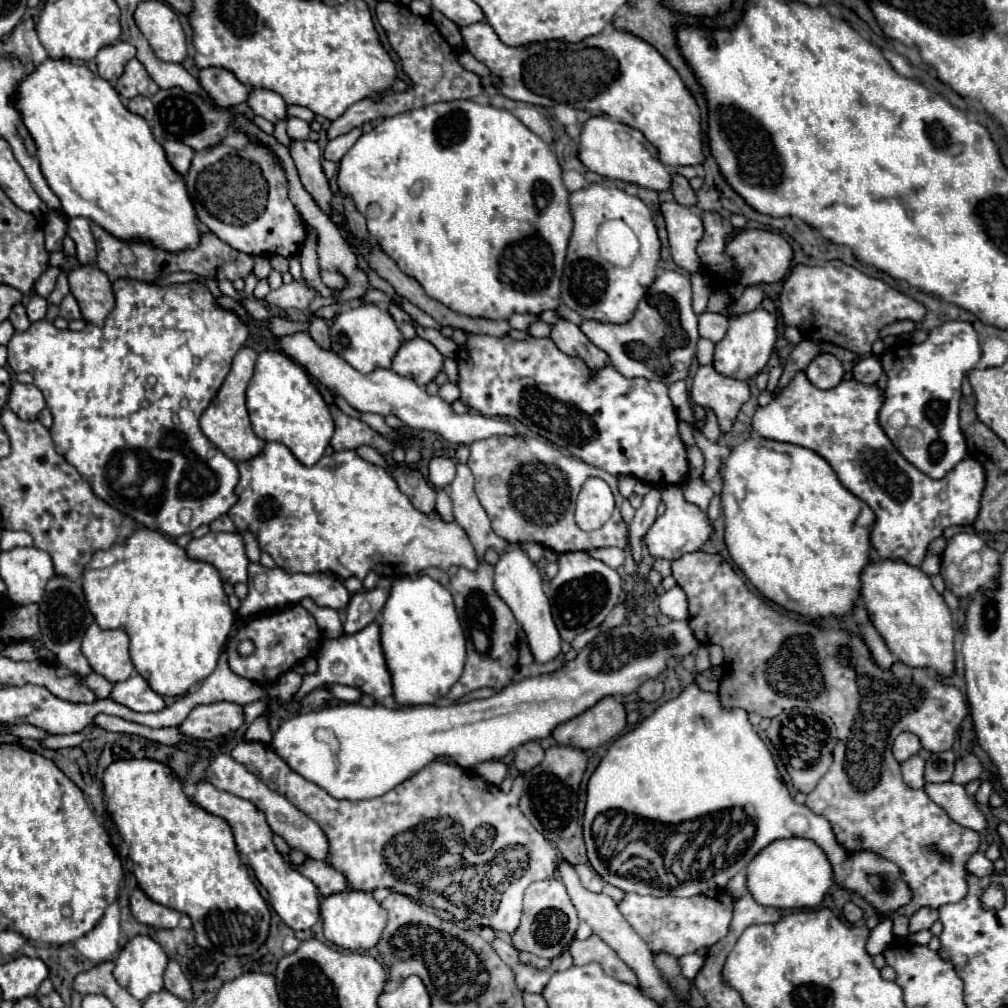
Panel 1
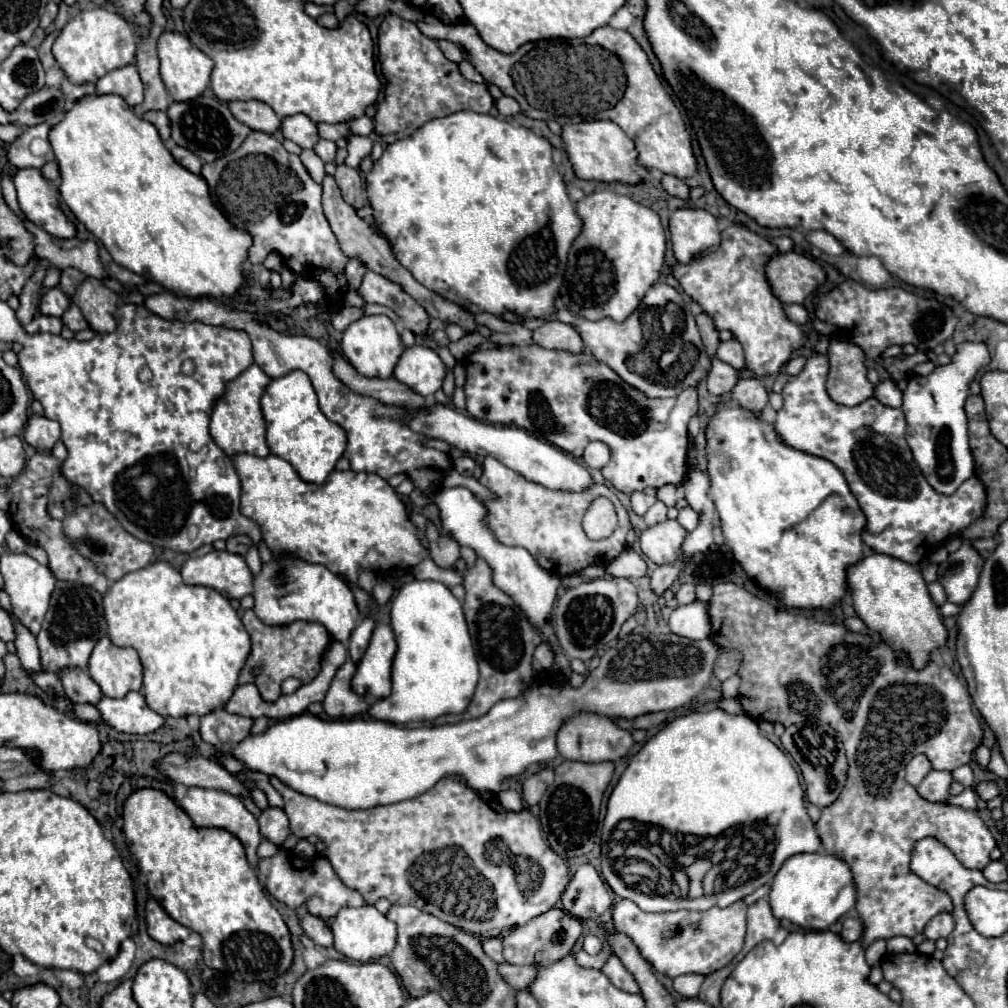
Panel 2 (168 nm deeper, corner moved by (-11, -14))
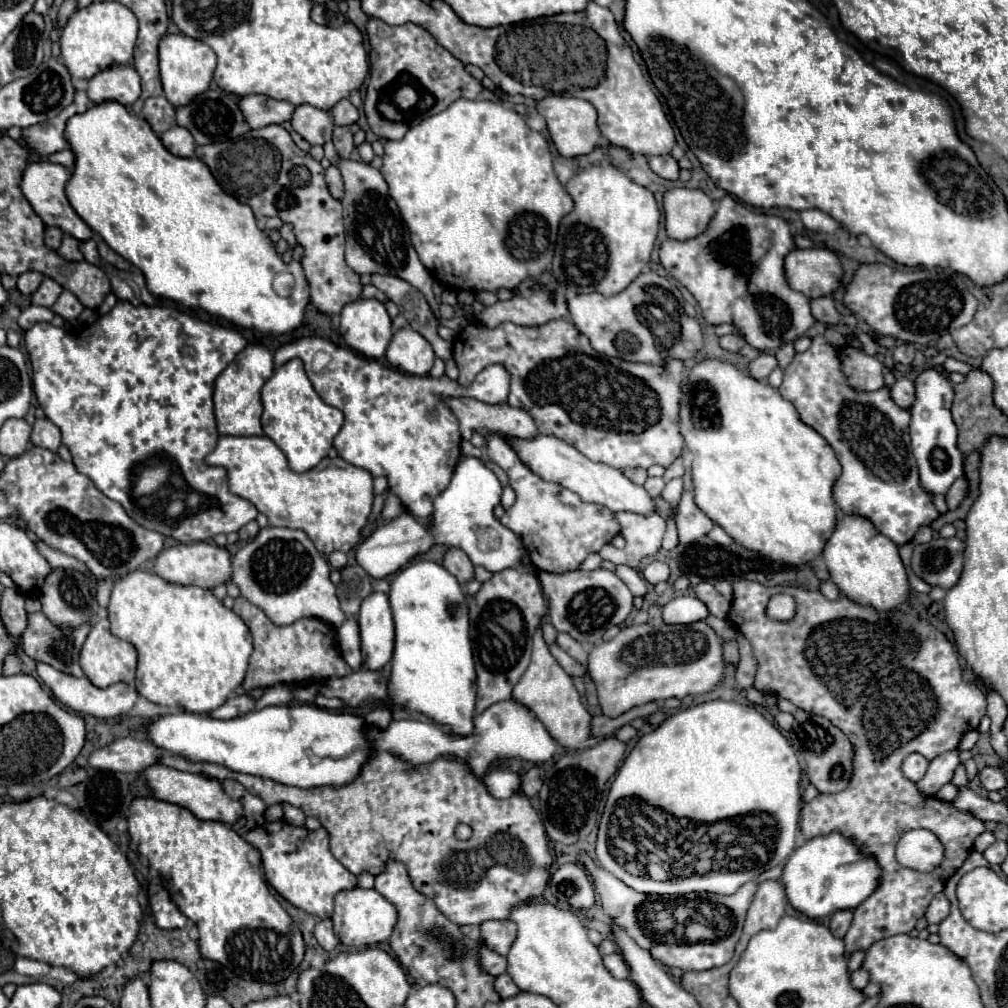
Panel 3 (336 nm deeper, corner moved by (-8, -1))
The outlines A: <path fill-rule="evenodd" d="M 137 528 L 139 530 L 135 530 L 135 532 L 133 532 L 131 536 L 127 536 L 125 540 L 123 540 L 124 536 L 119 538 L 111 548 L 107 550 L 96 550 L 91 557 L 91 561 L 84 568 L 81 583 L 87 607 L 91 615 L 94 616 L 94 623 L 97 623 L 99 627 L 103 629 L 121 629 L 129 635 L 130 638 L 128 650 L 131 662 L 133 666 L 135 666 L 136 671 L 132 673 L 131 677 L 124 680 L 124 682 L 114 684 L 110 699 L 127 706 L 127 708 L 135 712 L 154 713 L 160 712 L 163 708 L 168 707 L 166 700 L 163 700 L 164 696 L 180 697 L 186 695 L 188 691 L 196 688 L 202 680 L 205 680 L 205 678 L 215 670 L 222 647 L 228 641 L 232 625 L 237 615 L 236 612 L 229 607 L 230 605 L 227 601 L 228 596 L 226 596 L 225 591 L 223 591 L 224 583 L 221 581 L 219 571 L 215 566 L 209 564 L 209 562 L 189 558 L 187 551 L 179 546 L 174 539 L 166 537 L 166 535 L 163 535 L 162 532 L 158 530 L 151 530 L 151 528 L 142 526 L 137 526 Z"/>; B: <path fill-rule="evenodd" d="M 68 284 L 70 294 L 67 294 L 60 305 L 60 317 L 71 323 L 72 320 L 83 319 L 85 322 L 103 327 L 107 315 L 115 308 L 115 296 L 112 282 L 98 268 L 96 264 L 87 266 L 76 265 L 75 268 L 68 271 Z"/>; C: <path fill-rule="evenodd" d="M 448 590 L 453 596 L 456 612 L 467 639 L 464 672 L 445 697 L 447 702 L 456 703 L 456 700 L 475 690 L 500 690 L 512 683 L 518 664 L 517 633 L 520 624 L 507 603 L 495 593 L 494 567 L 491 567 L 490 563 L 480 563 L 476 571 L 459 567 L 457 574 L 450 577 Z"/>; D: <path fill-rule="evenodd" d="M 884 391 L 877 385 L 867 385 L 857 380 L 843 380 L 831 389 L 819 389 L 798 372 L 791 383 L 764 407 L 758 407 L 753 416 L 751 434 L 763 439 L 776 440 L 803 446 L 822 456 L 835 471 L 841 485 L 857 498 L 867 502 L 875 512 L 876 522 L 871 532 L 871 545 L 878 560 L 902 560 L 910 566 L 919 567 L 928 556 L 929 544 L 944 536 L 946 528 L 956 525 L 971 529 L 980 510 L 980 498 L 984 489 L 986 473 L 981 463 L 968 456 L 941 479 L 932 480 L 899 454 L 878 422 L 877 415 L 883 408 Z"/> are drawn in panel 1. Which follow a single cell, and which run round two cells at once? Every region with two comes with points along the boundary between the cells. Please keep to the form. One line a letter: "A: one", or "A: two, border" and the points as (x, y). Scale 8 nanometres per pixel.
A: two, border (135, 671), (152, 689), (163, 697)
B: two, border (70, 294), (76, 301), (82, 318)
C: one
D: one

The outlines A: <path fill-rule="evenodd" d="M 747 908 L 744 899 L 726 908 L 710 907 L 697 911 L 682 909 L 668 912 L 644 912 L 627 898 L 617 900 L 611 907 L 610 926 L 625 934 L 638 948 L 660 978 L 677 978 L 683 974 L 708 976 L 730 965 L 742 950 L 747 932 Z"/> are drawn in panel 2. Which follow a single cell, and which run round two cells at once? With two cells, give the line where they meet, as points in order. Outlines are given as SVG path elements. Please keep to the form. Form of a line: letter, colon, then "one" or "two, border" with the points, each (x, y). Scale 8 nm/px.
A: one

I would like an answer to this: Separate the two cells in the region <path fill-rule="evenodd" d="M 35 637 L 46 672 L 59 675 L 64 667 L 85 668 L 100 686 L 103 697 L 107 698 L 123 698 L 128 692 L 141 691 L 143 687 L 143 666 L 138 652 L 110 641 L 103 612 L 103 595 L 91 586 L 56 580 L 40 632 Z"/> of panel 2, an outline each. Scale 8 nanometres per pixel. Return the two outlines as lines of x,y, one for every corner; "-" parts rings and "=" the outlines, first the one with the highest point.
56,580
40,632
35,635
44,671
59,675
64,667
87,669
92,650
103,635
107,635
103,595
79,582
=
109,636
98,639
88,659
87,670
100,686
103,697
123,698
128,692
141,691
143,666
134,648
116,646

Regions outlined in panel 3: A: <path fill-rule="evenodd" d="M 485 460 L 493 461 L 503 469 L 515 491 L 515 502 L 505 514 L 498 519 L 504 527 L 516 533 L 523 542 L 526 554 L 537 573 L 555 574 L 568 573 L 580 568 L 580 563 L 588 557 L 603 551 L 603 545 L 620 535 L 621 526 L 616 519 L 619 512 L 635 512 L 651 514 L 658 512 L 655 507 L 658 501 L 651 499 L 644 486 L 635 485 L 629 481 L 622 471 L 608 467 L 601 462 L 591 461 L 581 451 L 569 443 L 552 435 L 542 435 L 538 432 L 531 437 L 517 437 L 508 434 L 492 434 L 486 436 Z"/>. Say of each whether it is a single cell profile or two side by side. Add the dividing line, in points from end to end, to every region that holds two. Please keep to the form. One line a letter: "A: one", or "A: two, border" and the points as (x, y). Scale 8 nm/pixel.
A: two, border (504, 434), (509, 447), (533, 473), (572, 490), (585, 501), (597, 502), (616, 513)

